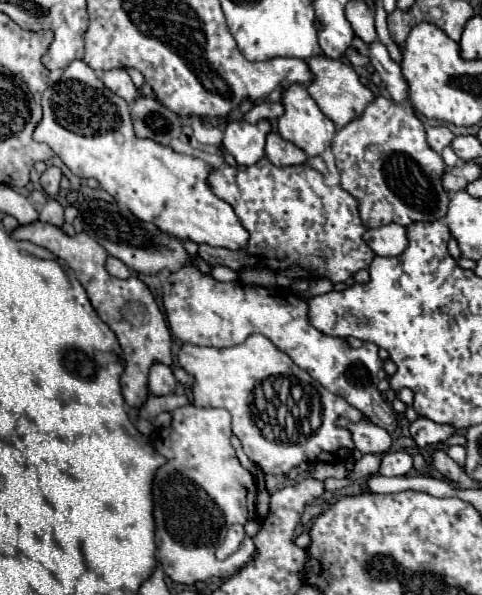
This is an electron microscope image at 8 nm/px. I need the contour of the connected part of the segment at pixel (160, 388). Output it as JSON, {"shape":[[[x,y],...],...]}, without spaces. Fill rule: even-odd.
{"shape":[[[153,363],[149,369],[149,391],[153,395],[169,395],[175,391],[177,379],[169,365]]]}

